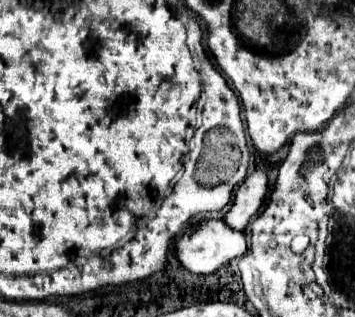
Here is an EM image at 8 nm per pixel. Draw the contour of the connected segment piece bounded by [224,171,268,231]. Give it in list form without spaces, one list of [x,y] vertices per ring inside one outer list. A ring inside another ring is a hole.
[[[254,171],[244,179],[244,183],[238,187],[234,201],[224,215],[224,223],[232,227],[234,231],[244,231],[248,221],[260,211],[260,207],[266,201],[268,193],[268,181],[264,171]]]

